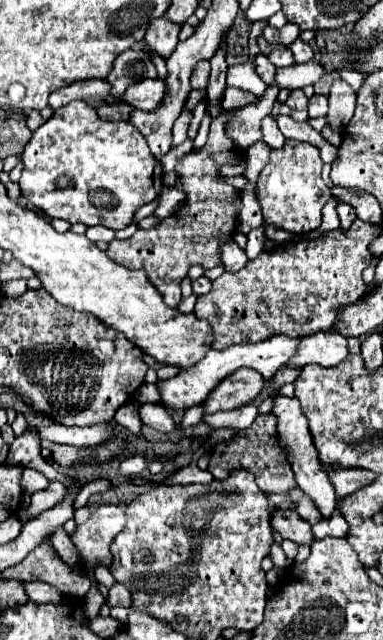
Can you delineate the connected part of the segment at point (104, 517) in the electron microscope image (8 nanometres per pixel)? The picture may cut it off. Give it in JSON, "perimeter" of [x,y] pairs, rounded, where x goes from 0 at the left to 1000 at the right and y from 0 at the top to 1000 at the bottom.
{"perimeter":[[[305,788],[258,791],[222,819],[201,822],[185,834],[191,850],[206,859],[217,878],[248,884],[248,878],[285,884],[285,844],[326,822],[326,800]]]}

